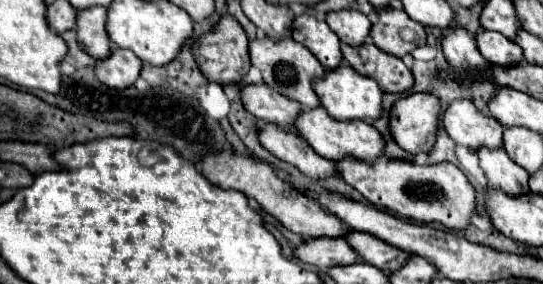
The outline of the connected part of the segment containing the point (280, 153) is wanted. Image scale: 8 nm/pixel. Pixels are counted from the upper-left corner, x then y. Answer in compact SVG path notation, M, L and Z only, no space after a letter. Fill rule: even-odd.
M271 122L259 124L257 132L259 132L259 142L265 150L269 150L279 160L293 164L305 176L311 176L311 178L337 176L335 162L321 158L301 136L287 132L285 128Z

